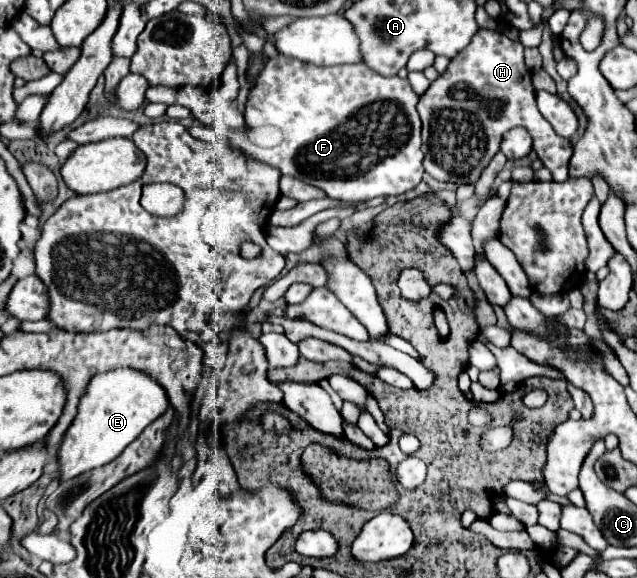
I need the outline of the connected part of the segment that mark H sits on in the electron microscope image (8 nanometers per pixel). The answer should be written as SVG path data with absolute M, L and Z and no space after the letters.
M480 29L470 45L458 53L448 65L448 69L430 83L428 91L420 97L418 113L422 119L422 153L424 153L424 169L438 181L452 181L452 183L476 183L482 169L490 163L490 159L498 153L502 135L508 129L524 127L534 139L534 151L546 169L550 169L554 181L568 179L568 161L572 157L572 145L568 139L560 137L550 123L540 115L536 107L534 87L530 73L524 65L524 45L520 41L510 41L500 31Z

